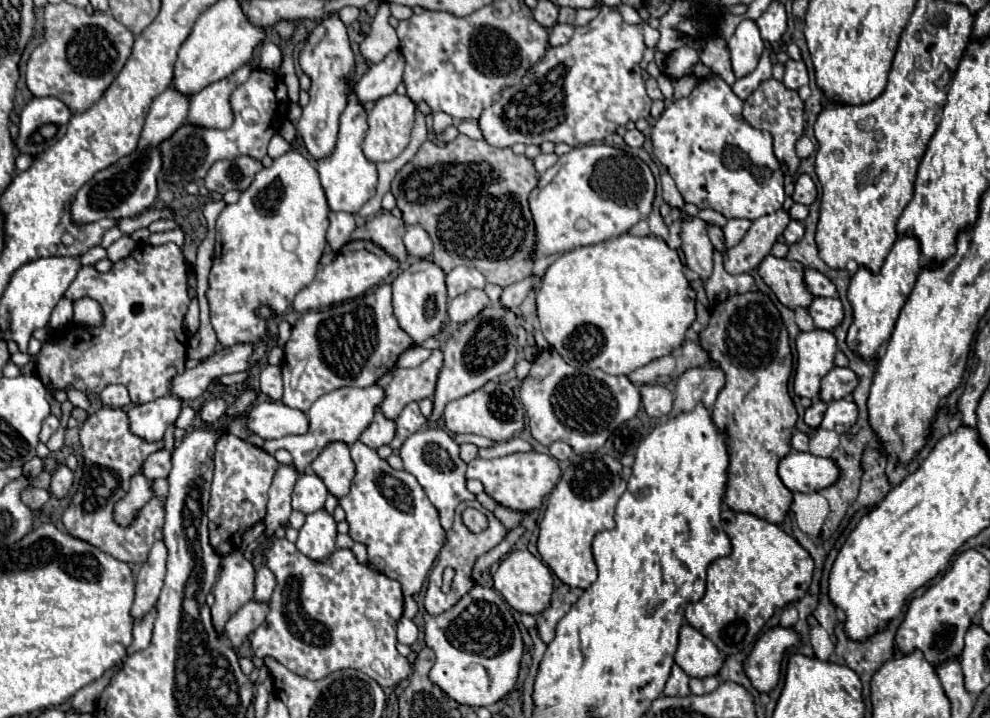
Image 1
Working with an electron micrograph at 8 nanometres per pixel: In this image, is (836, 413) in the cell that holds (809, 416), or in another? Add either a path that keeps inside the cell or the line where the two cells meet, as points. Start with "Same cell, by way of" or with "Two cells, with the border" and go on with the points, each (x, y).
Two cells, with the border (819, 428), (820, 423), (824, 418), (824, 413), (827, 409), (827, 404)

